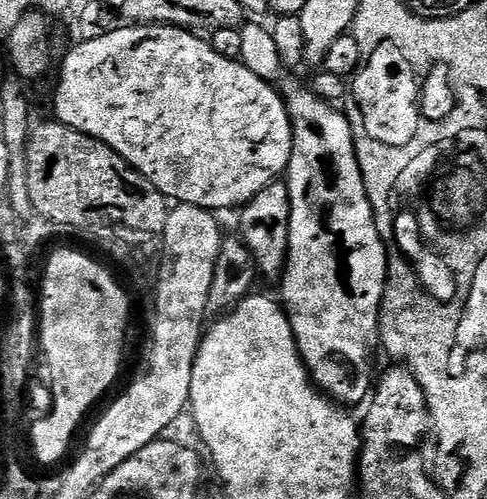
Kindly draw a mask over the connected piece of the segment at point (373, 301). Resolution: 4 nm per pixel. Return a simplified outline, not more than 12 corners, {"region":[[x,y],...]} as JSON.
{"region":[[261,25],[293,128],[280,300],[313,384],[372,394],[389,254],[355,125]]}

